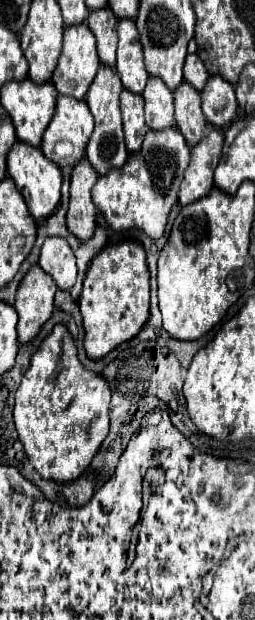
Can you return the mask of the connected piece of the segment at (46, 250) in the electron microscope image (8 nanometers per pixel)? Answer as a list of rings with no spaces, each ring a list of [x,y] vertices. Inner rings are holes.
[[[46,238],[40,252],[40,266],[48,272],[60,290],[70,290],[76,282],[76,258],[64,238]]]

